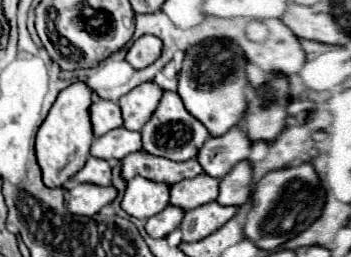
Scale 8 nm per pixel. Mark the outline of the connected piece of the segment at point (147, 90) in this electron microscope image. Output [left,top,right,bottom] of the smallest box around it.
[119,82,161,132]

